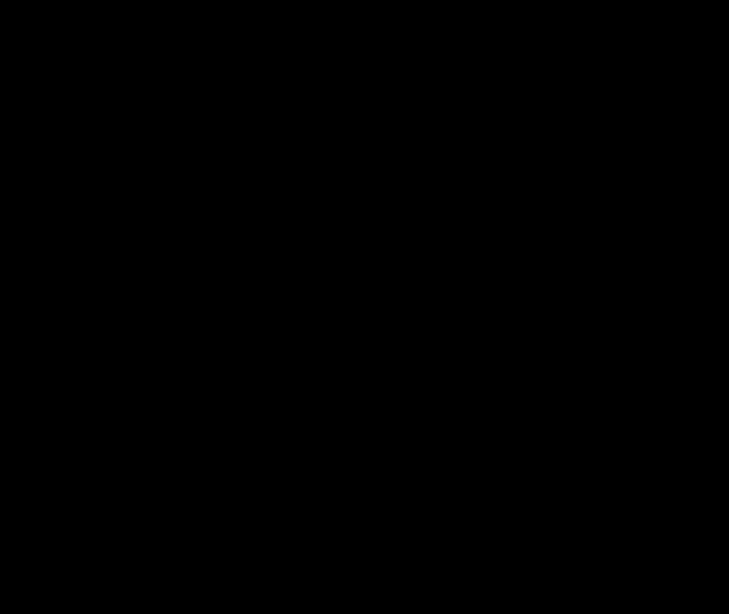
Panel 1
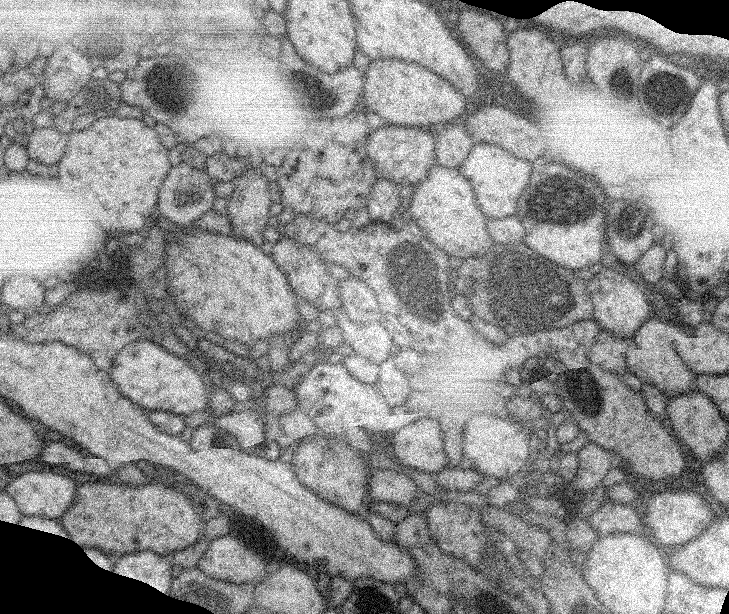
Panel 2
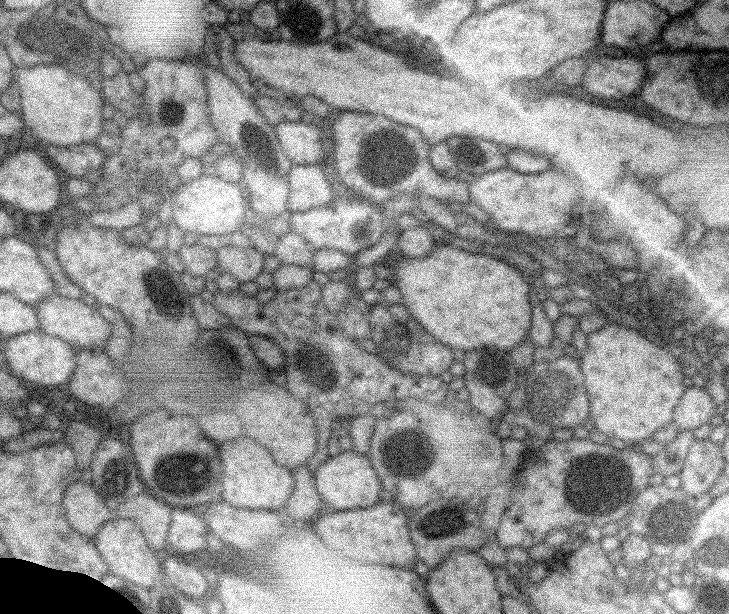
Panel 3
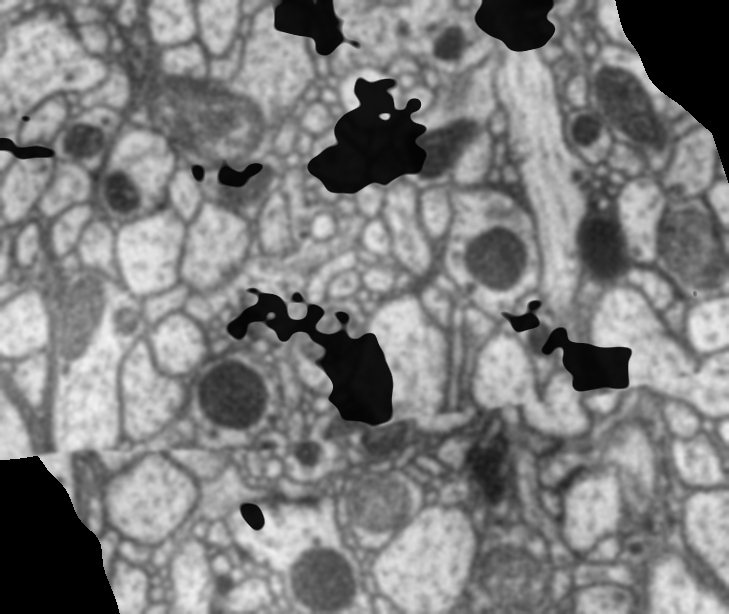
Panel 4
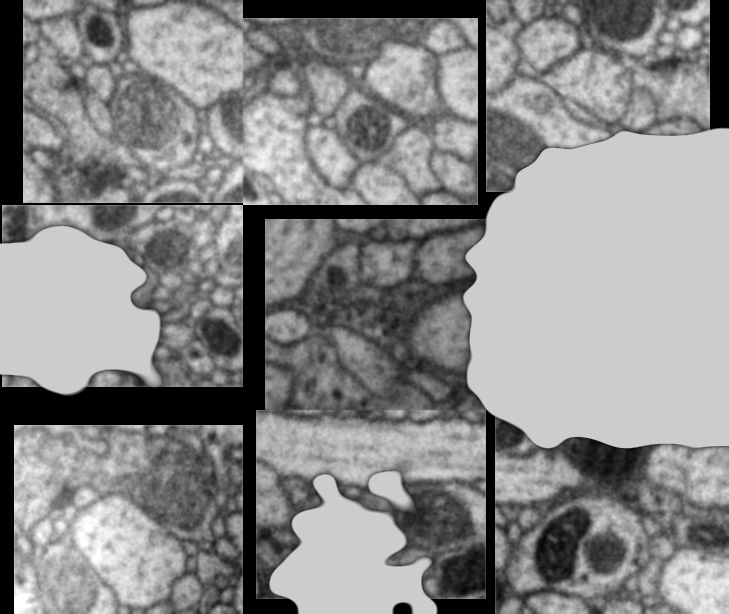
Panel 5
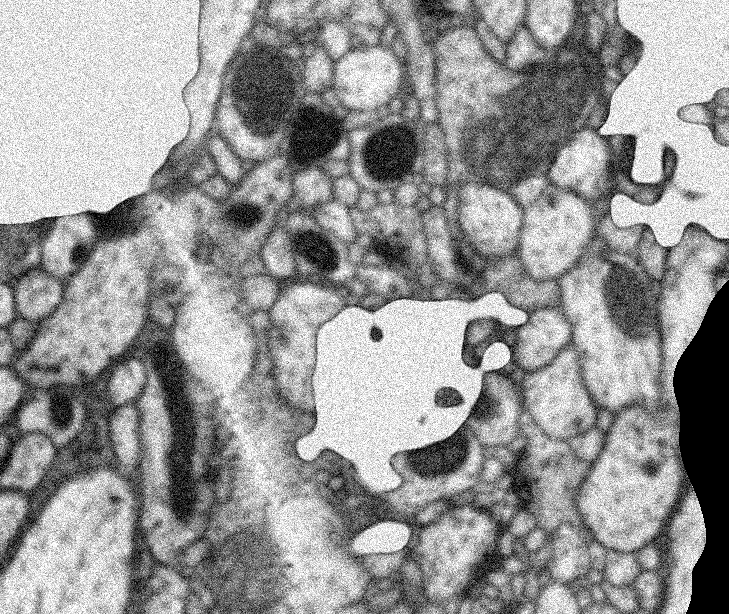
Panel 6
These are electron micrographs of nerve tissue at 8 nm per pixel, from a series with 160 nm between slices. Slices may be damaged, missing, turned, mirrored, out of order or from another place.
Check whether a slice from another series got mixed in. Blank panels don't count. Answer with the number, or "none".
none

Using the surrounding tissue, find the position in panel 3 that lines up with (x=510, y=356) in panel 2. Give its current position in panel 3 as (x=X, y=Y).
(x=202, y=312)

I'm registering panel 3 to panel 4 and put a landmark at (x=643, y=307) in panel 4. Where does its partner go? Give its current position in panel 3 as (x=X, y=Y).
(x=473, y=25)

